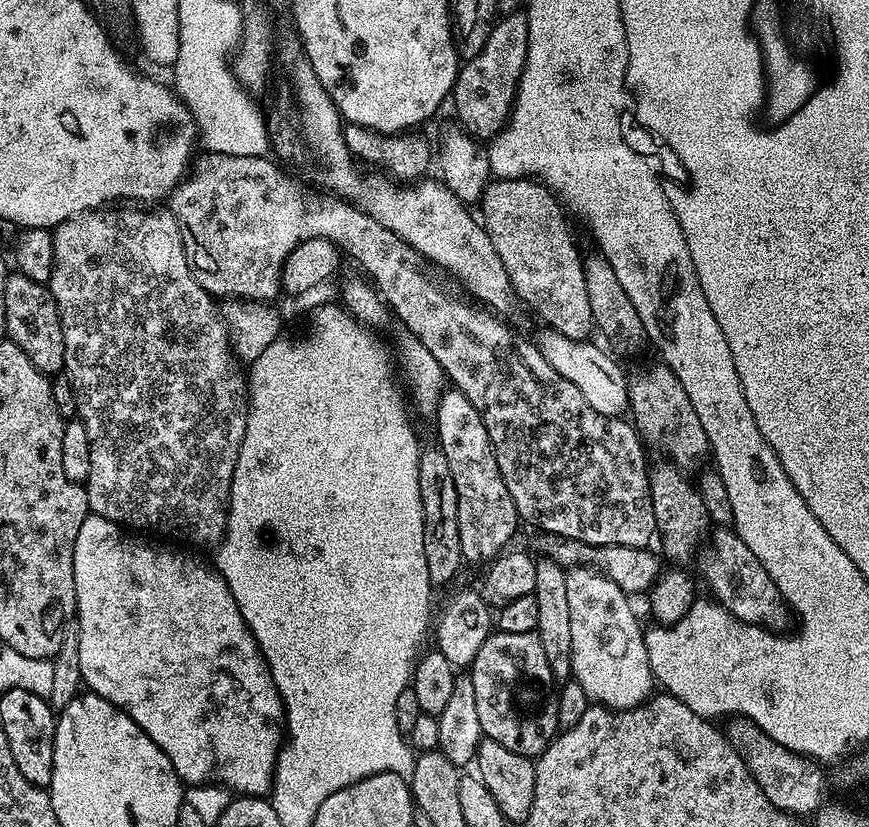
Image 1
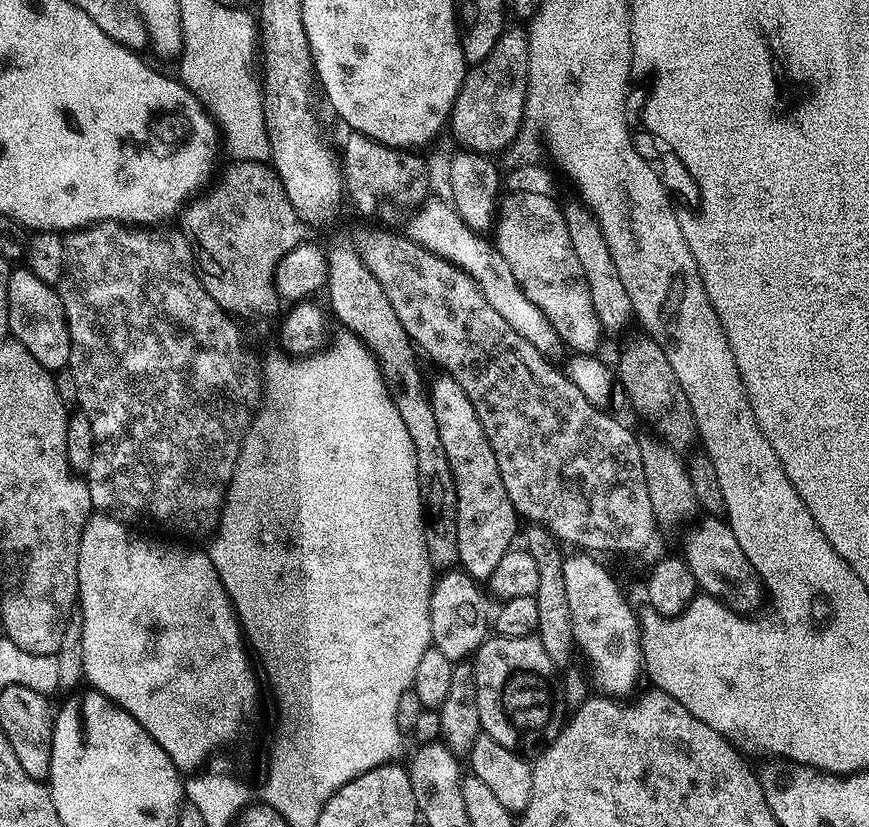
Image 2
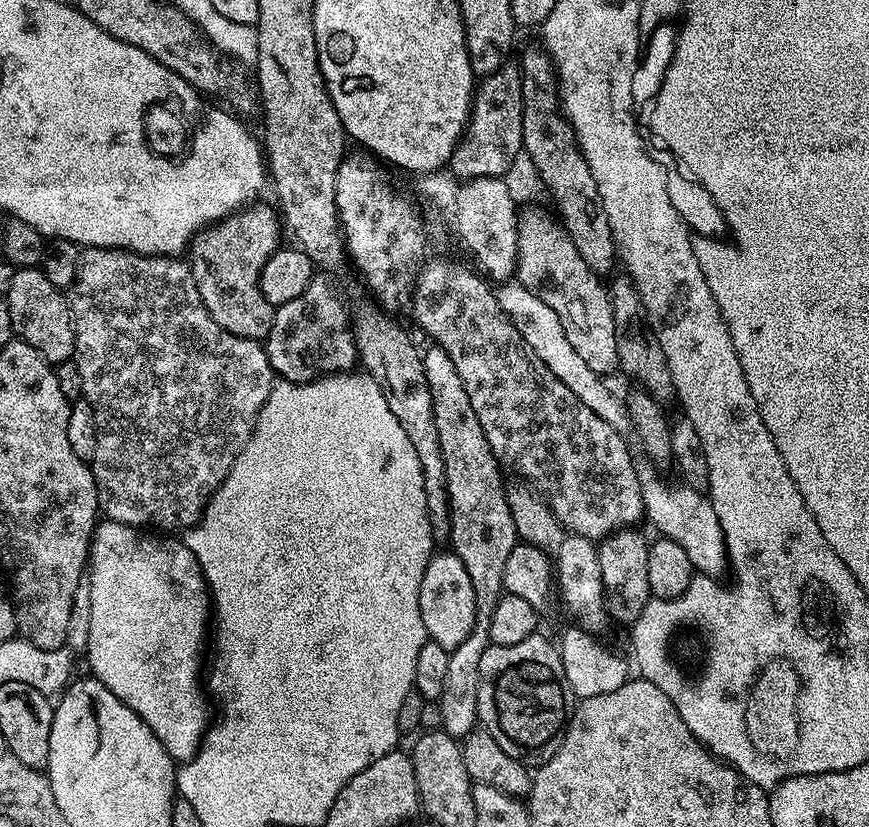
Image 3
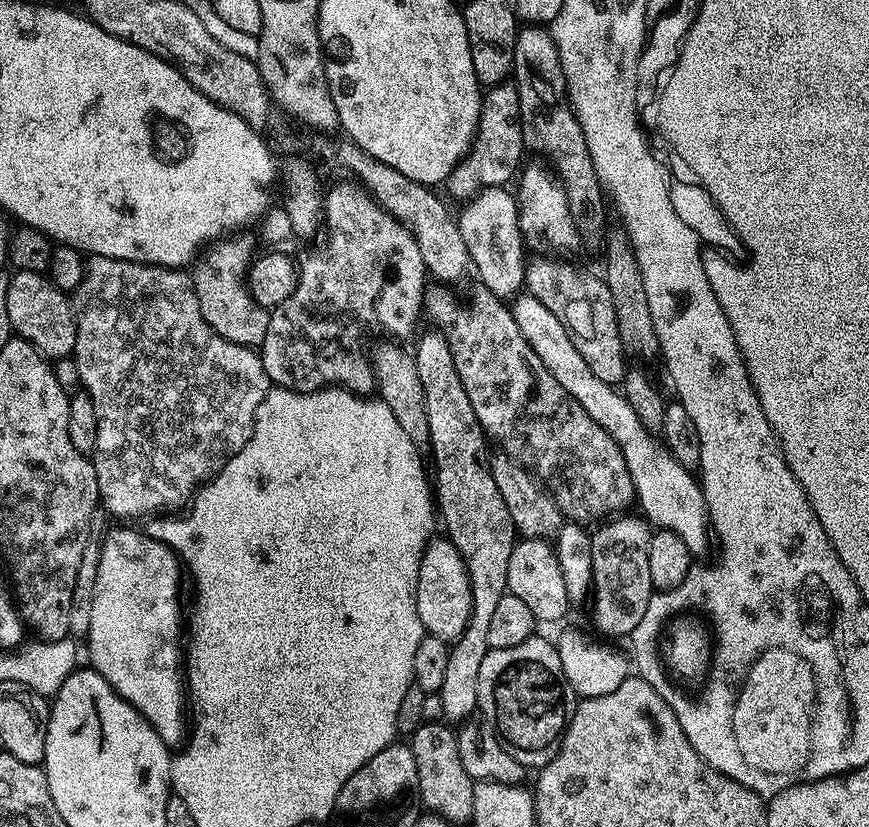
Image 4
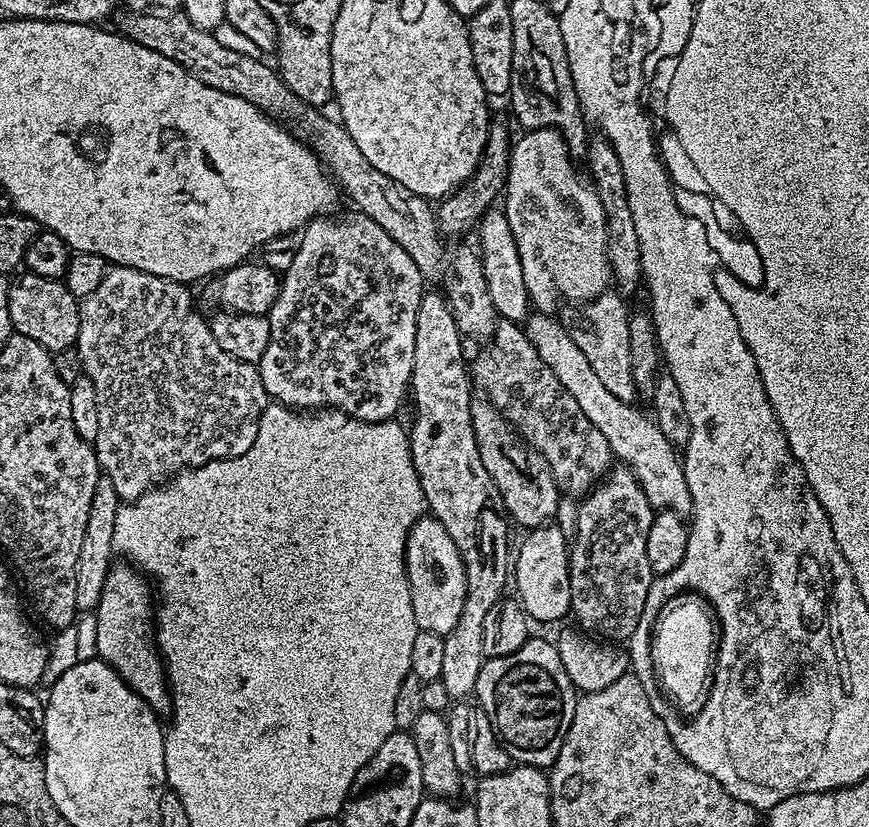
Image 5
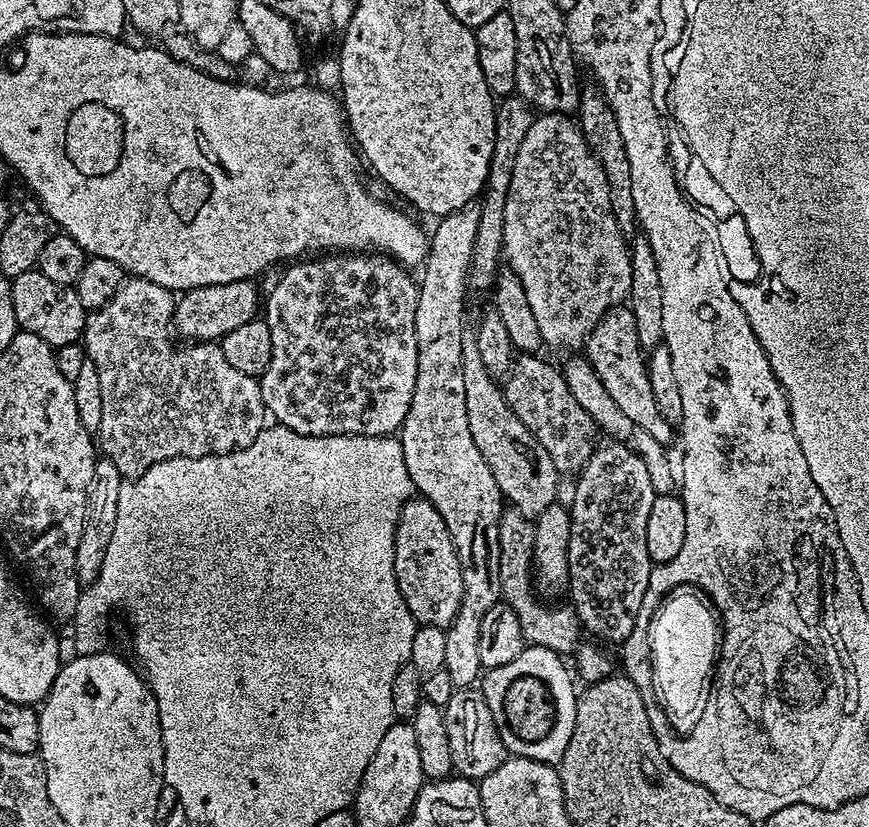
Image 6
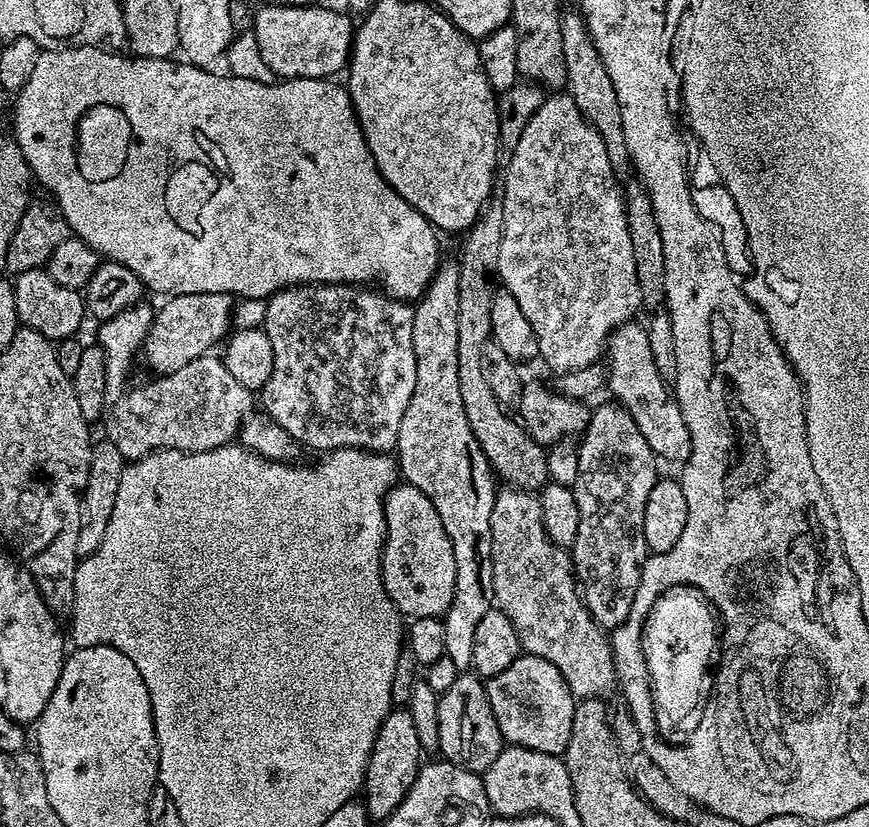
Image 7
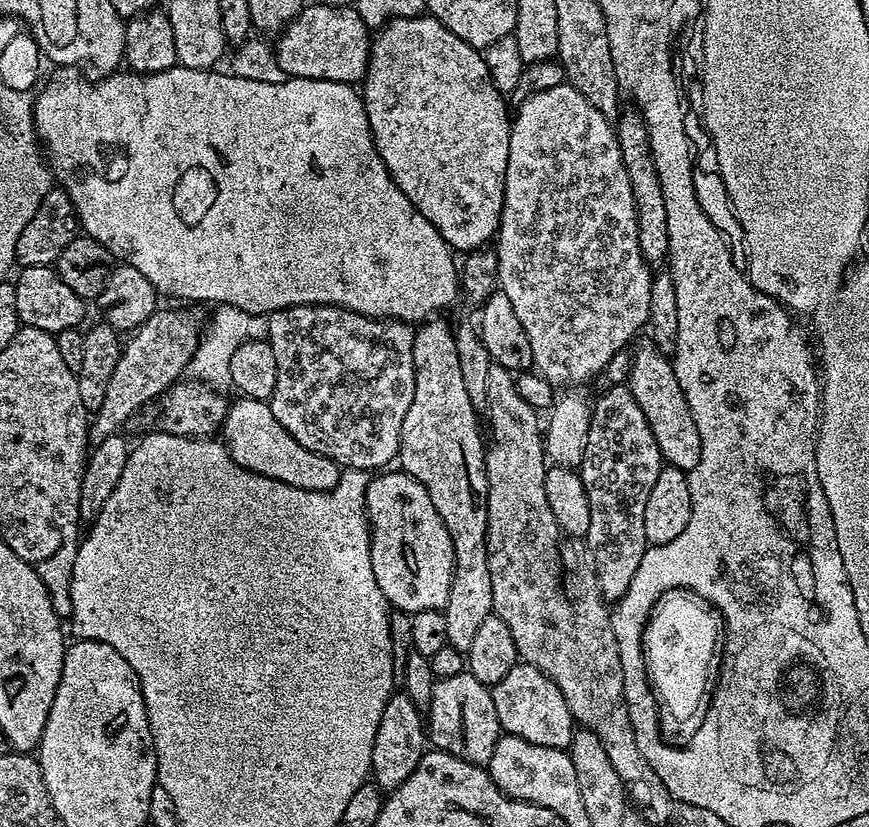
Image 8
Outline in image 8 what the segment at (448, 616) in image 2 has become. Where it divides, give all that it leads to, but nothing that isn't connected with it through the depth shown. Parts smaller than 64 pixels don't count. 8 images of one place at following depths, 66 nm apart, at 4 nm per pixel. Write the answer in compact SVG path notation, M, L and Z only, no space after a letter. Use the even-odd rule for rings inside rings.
M384 470L373 475L364 499L368 511L368 531L372 533L370 562L374 566L378 590L382 590L393 609L401 612L411 614L418 610L443 610L450 598L450 582L456 569L456 555L450 542L450 534L438 510L434 510L434 502L430 502L426 486L422 486L422 482L418 482L403 470L392 471Z

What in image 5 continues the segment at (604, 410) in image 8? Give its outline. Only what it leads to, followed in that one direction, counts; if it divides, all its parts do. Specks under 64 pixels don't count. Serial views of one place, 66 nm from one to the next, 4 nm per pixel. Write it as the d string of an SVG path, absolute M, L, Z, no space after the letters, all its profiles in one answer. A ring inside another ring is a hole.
M627 466L609 468L608 475L578 505L576 531L568 553L572 612L580 619L579 627L585 633L608 642L627 641L638 626L638 618L642 618L642 606L646 606L646 594L654 579L650 558L646 558L646 534L650 534L653 506L642 492L638 478Z

